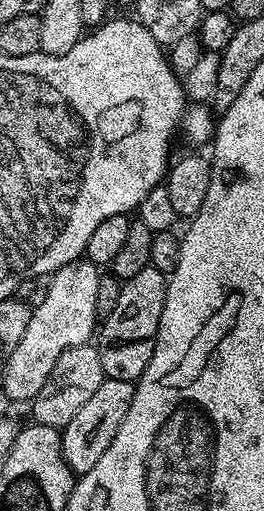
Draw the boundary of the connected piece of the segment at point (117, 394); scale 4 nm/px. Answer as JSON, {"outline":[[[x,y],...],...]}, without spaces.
{"outline":[[[105,377],[102,387],[96,388],[89,401],[74,414],[74,419],[70,419],[70,423],[64,425],[60,434],[60,446],[73,474],[83,475],[90,471],[90,467],[94,467],[94,463],[98,463],[98,459],[106,455],[106,447],[114,443],[118,427],[122,427],[122,419],[126,419],[126,411],[130,411],[135,390],[133,382]]]}

